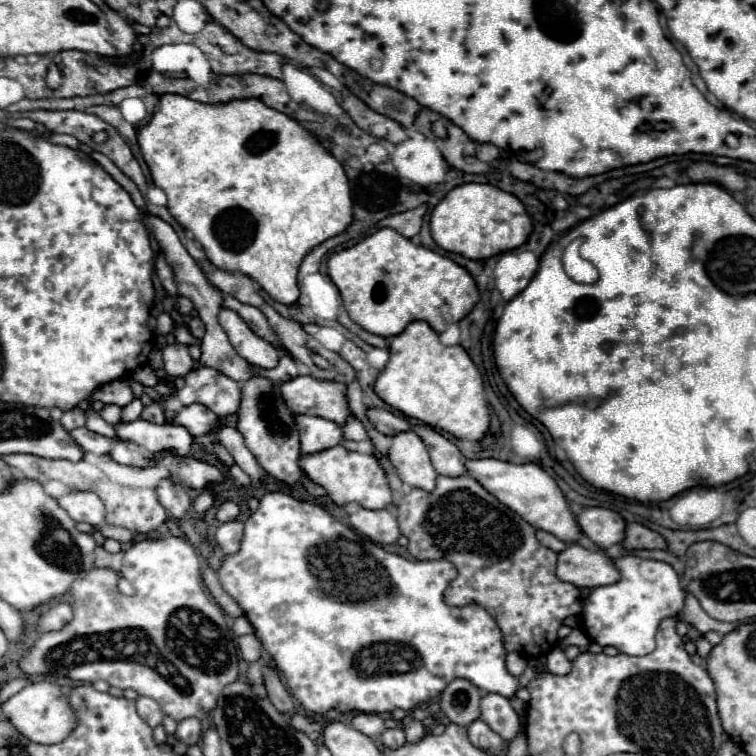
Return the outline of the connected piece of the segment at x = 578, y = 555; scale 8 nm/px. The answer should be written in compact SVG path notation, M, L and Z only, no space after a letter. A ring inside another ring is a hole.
M572 543L558 553L556 577L580 589L594 589L620 581L614 561L604 551L586 549L578 543Z

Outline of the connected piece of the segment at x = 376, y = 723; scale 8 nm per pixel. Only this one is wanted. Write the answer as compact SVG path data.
M356 713L352 719L352 725L368 737L378 737L386 729L384 719L380 715L372 715L372 713Z

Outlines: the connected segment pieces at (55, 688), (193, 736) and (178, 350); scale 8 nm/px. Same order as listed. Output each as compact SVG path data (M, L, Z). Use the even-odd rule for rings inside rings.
M38 681L38 683L26 685L22 691L12 695L4 703L2 715L8 717L12 725L16 725L16 729L20 729L24 737L28 737L34 743L44 743L44 745L60 743L76 727L76 713L68 703L66 691L60 685L50 683L50 681Z
M194 717L180 721L178 729L176 729L176 739L186 743L186 745L200 743L200 739L202 739L202 725L200 725L200 721L194 719Z
M174 343L174 345L166 345L162 349L164 355L164 371L170 377L184 377L192 367L194 367L194 359L188 353L188 347L182 343Z

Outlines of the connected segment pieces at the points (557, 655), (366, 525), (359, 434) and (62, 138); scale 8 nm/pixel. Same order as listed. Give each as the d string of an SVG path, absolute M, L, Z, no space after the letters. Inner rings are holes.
M554 647L546 657L546 671L554 675L566 675L570 669L572 669L572 661L566 659L560 647Z
M360 507L356 513L350 515L350 525L358 533L372 539L374 543L382 543L382 545L392 545L400 537L398 521L388 509L374 511L374 509Z
M350 417L350 419L344 423L342 431L344 431L344 439L352 439L352 441L366 441L366 439L368 439L362 423L356 421L356 417Z
M50 134L48 136L49 141L52 141L52 143L56 143L58 145L64 145L67 147L70 147L72 149L79 150L79 141L71 136L66 134Z

